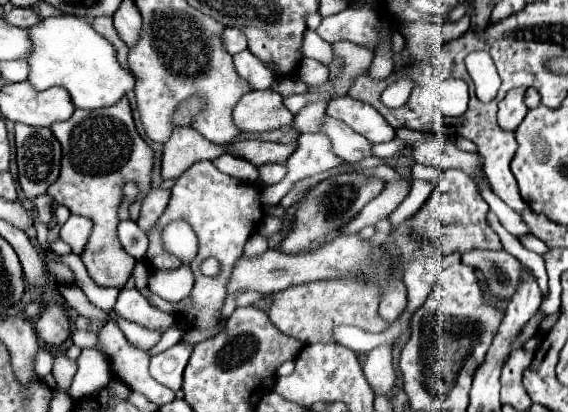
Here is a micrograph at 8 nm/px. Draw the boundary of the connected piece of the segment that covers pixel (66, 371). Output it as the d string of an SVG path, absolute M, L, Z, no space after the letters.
M66 354L56 356L56 358L54 358L52 374L54 374L56 382L58 382L58 388L60 388L60 390L66 390L66 388L70 386L70 382L72 382L74 374L76 374L76 362L70 360Z

